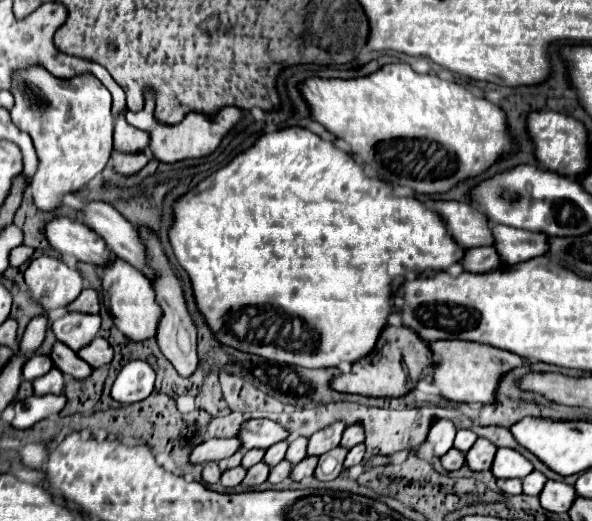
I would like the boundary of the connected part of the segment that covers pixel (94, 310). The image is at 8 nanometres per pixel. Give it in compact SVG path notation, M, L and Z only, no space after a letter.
M82 290L80 296L70 302L68 312L88 312L88 314L98 314L100 310L100 302L98 302L98 294L96 290Z

